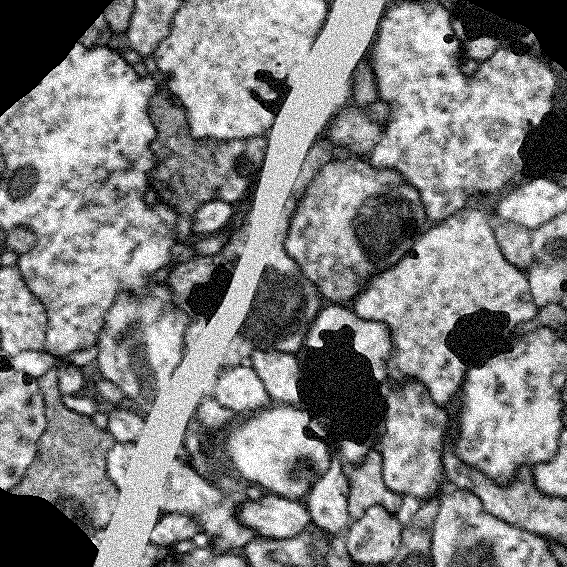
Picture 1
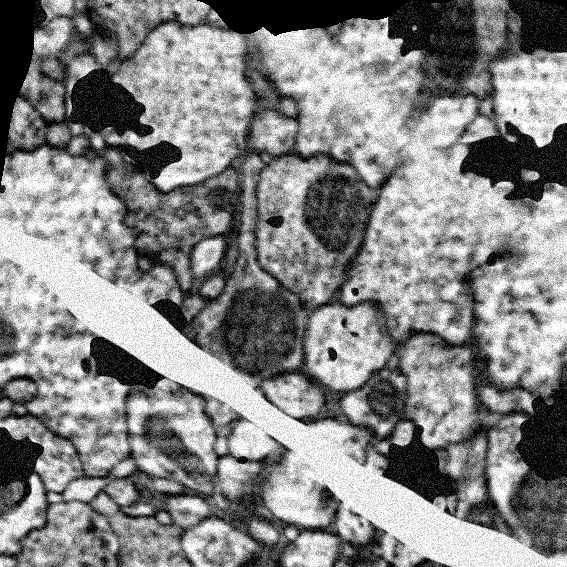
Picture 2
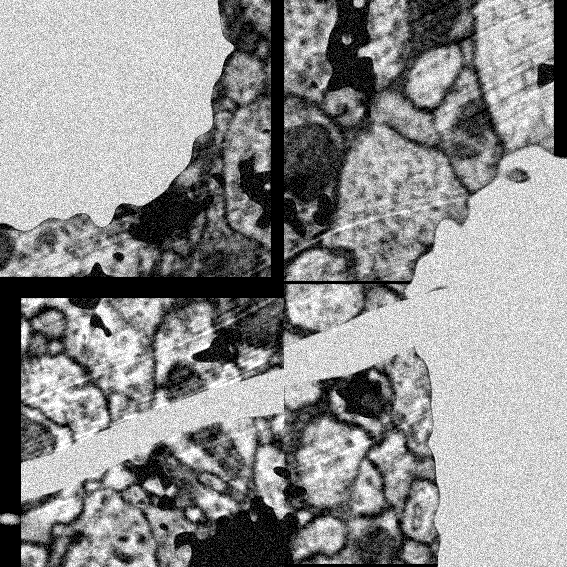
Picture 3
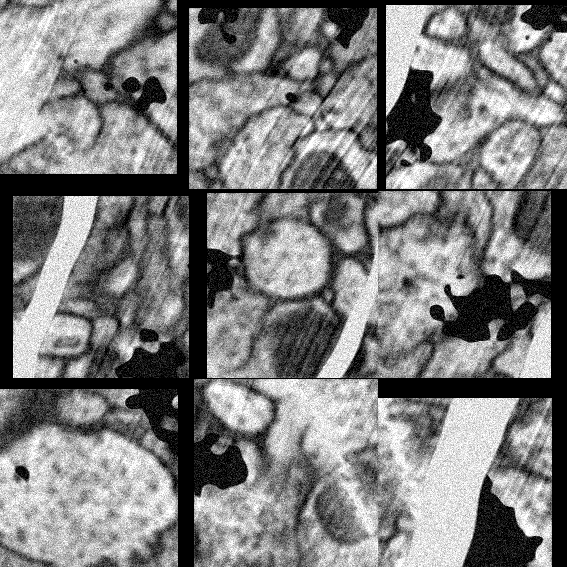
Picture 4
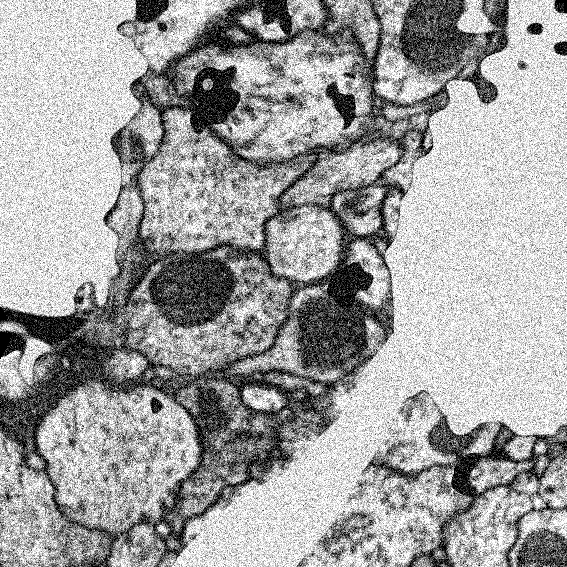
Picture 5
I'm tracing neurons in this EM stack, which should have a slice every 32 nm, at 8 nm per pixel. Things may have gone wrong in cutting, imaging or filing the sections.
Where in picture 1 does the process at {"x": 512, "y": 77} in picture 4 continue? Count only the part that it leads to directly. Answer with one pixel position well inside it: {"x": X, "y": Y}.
{"x": 271, "y": 517}

